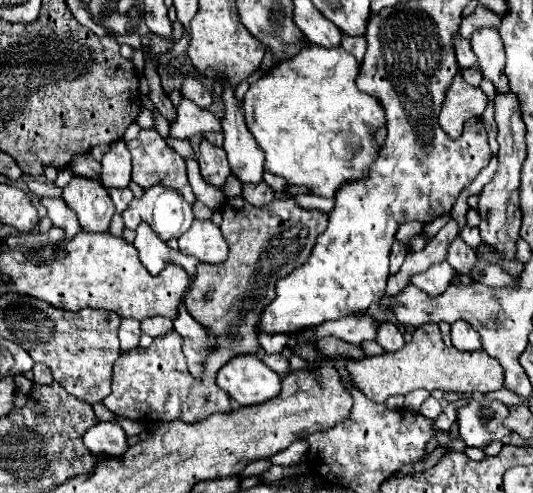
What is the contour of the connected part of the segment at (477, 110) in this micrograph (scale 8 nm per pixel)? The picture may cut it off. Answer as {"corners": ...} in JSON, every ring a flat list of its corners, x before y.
{"corners":[[461,73,455,75,439,115,441,129,451,137,457,139,463,131,463,123,469,117,481,117,487,109,487,95,481,87,469,85]]}

